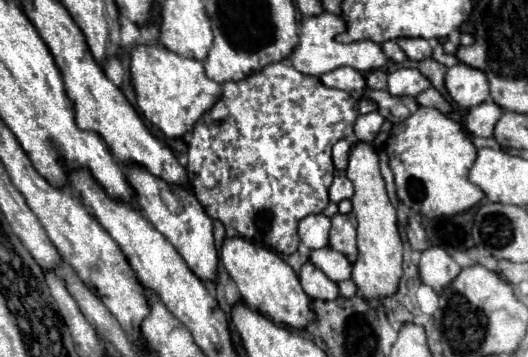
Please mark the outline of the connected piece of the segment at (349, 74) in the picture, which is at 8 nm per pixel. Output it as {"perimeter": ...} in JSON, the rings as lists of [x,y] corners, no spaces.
{"perimeter":[[[344,66],[344,68],[336,68],[324,76],[320,76],[322,84],[328,86],[328,88],[338,88],[338,90],[344,90],[348,92],[352,98],[356,96],[364,96],[366,94],[366,80],[364,80],[364,74],[350,68],[350,66]]]}

